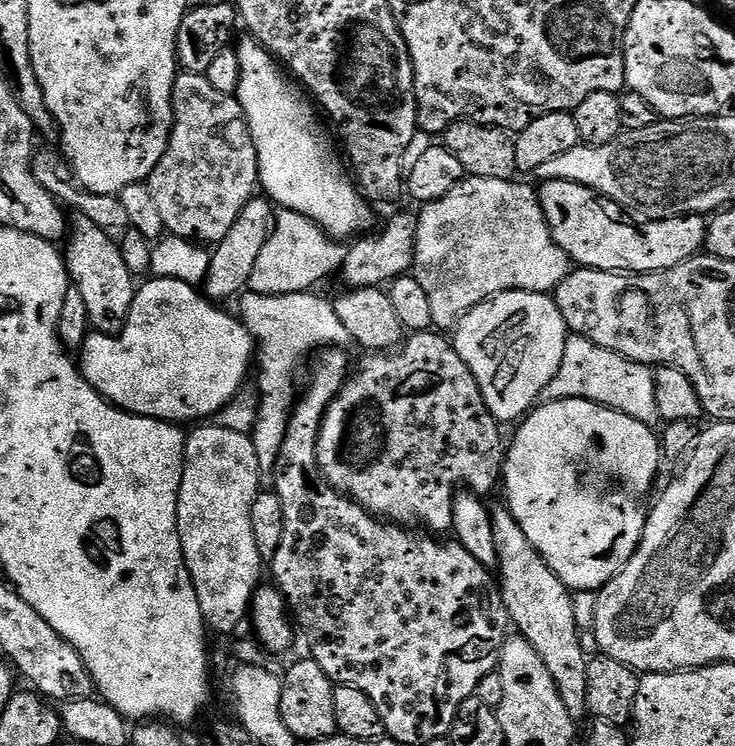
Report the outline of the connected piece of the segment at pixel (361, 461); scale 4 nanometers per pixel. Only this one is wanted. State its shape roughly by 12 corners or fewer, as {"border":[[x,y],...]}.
{"border":[[436,330],[365,355],[320,473],[385,522],[453,531],[506,459]]}

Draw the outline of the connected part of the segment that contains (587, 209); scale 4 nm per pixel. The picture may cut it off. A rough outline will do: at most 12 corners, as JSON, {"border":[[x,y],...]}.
{"border":[[578,182],[539,185],[573,265],[625,274],[697,255],[704,216],[639,220]]}

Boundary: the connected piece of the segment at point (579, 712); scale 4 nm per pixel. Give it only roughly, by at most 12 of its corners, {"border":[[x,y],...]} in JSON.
{"border":[[506,506],[491,509],[509,621],[589,715],[573,593]]}

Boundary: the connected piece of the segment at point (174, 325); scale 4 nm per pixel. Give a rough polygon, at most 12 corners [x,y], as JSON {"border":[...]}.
{"border":[[148,278],[86,382],[152,420],[204,422],[245,387],[248,327]]}

